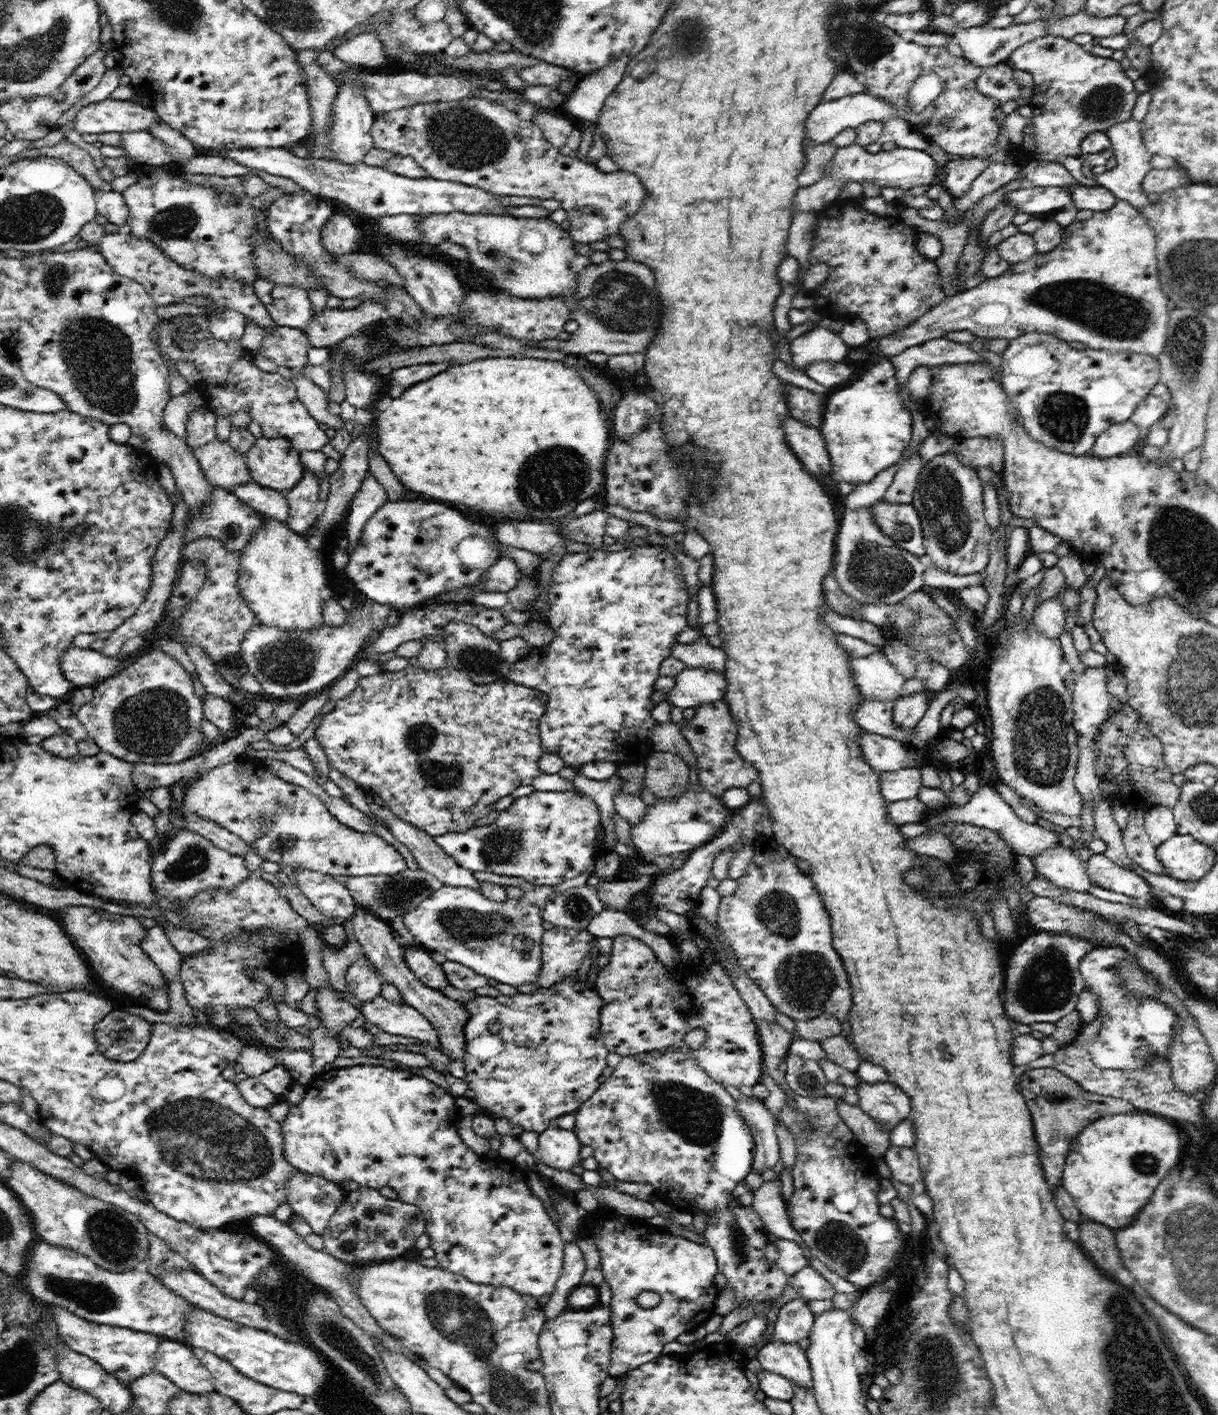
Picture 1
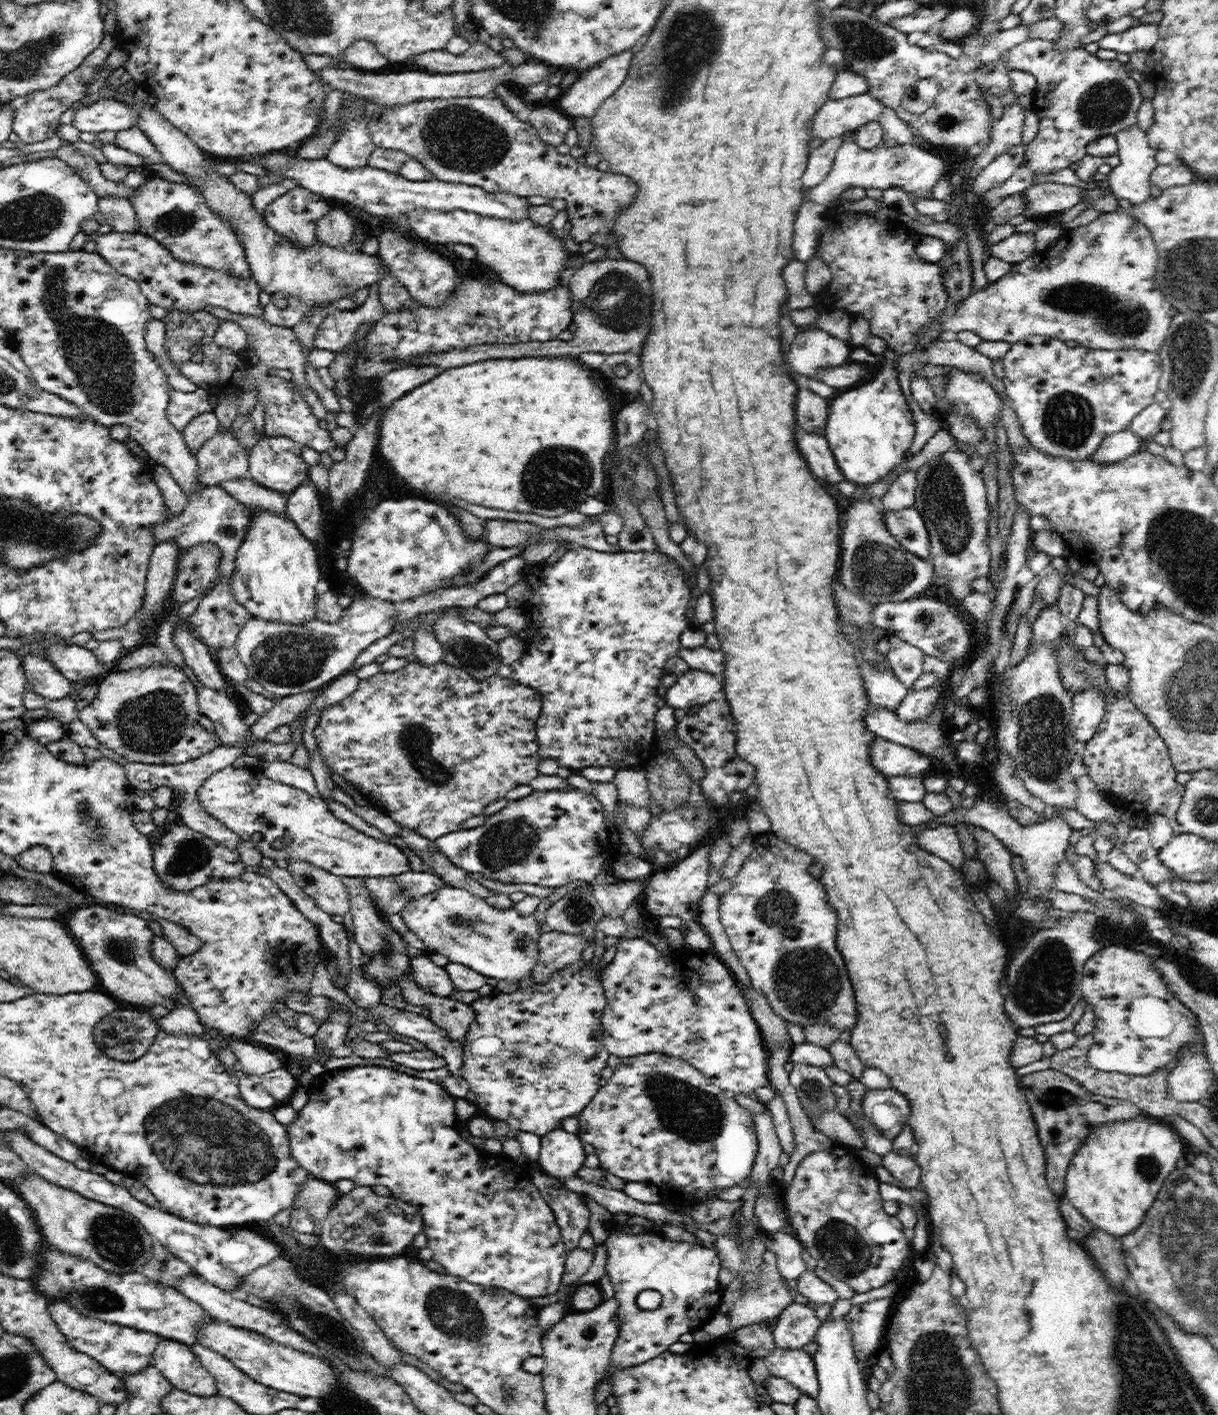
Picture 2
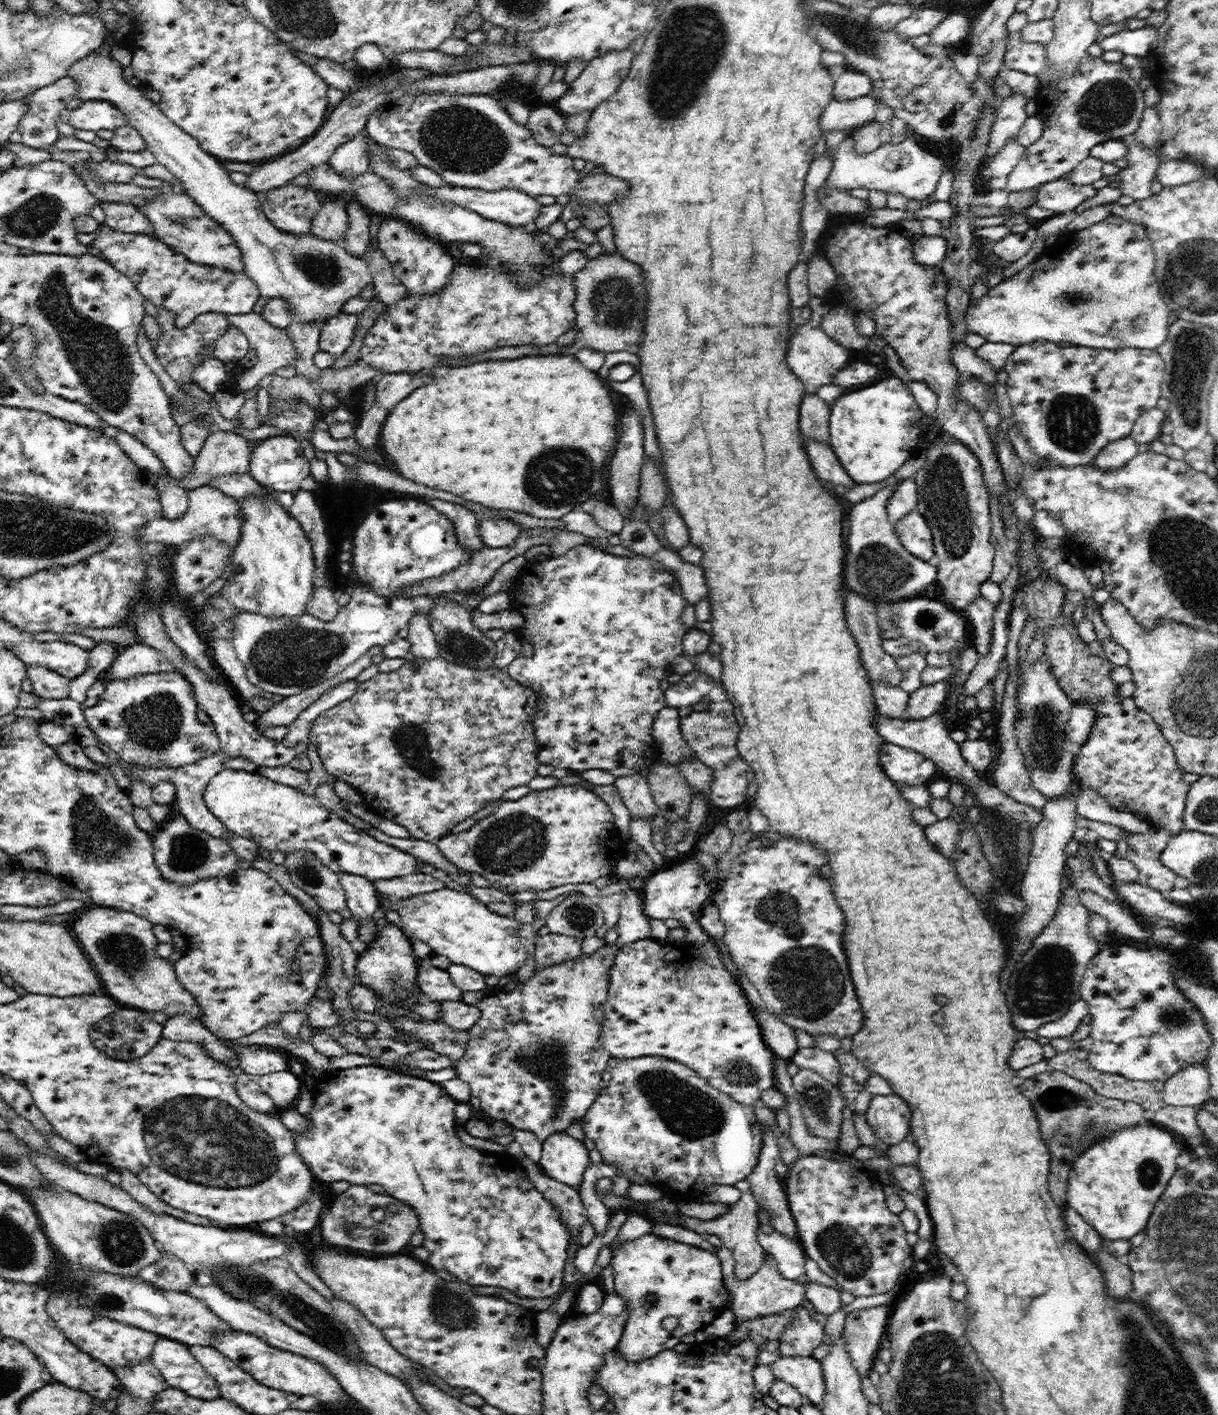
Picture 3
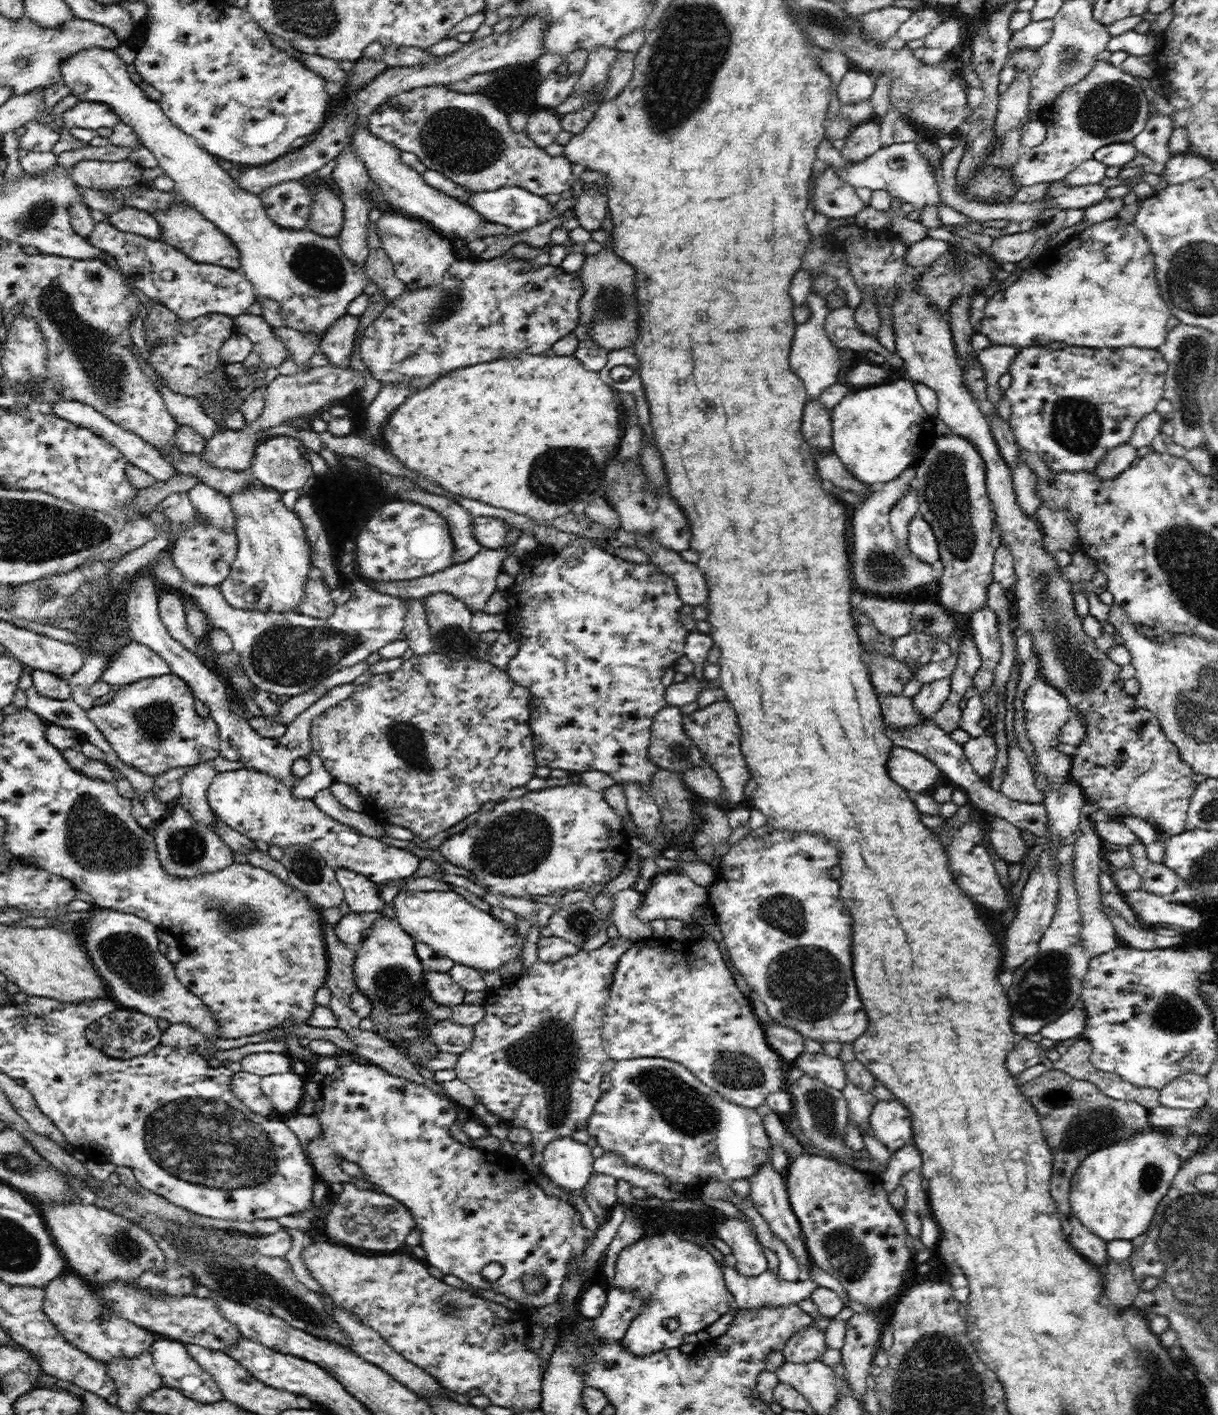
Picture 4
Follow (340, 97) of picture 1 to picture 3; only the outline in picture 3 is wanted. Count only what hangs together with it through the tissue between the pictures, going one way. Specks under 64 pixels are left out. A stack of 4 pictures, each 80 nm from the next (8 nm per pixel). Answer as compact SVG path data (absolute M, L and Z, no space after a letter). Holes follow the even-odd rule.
M356 135L352 141L335 152L328 162L336 175L340 175L350 187L368 171L368 157L365 156L364 137Z

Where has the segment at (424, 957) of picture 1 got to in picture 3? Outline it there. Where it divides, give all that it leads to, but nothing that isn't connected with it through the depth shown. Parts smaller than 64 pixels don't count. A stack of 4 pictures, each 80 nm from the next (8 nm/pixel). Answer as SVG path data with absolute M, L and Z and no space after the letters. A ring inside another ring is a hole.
M427 962L419 965L419 985L426 1000L439 1003L462 1001L463 990L452 982L449 972Z

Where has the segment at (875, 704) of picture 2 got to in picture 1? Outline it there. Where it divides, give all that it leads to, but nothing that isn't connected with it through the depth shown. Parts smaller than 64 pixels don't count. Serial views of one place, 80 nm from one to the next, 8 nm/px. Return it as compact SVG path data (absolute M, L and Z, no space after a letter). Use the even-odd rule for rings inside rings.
M884 652L871 654L870 656L852 656L852 668L855 670L856 680L864 701L894 703L903 695L906 681L900 677Z

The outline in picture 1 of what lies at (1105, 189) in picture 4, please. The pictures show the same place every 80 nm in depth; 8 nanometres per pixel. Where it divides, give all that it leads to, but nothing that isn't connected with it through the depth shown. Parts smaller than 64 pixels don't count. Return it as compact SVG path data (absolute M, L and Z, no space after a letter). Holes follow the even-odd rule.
M1030 186L1011 192L1007 198L1028 214L1059 212L1074 203L1073 189L1069 186Z

